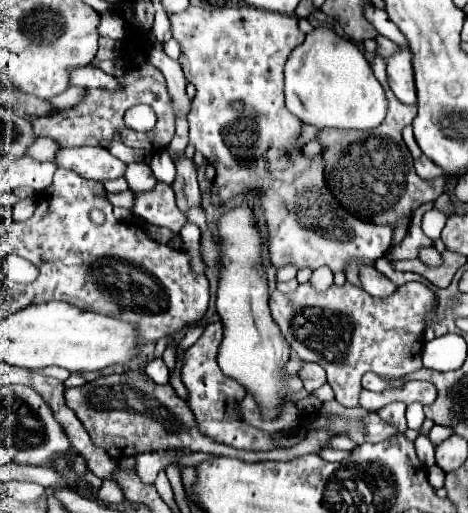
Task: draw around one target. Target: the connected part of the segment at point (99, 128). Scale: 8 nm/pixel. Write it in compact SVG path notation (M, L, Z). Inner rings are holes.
M129 52L127 60L131 64L131 72L119 78L121 88L115 92L109 90L89 90L85 100L69 110L59 110L57 114L45 116L45 118L35 118L33 120L33 130L35 134L53 138L61 144L61 148L73 148L73 146L101 146L109 148L113 134L119 134L121 142L131 148L145 148L147 152L155 154L161 152L163 146L167 146L175 134L175 118L173 118L173 108L169 106L169 92L165 86L165 78L161 70L151 66L143 52ZM135 104L149 104L157 112L157 126L151 132L135 132L127 126L123 126L123 114L127 108Z

